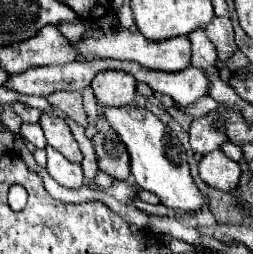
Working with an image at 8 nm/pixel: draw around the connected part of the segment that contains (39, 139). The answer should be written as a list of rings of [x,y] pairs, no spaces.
[[[23,124],[21,126],[21,136],[27,138],[35,148],[45,148],[47,146],[43,128],[39,124]]]

